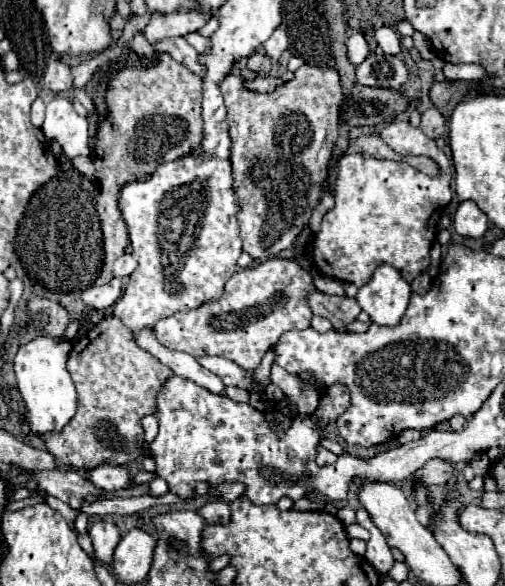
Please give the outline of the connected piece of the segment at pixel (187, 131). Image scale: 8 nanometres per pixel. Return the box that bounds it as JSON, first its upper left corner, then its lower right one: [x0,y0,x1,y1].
[93,54,203,284]

